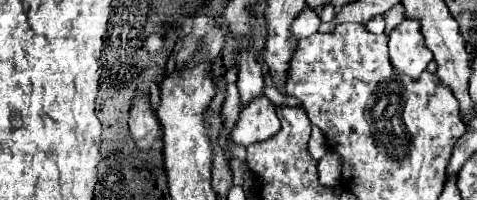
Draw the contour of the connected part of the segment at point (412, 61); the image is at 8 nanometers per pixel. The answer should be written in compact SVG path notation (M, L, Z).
M405 19L391 31L389 37L393 67L401 75L417 79L427 69L429 61L433 61L433 53L425 47L425 39L421 37L421 27L413 19Z

